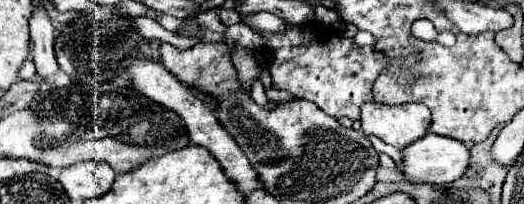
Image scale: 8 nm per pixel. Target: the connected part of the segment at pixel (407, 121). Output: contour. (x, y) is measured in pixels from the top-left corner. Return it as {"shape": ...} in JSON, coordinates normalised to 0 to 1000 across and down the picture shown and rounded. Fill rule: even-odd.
{"shape":[[[698,500],[687,549],[691,647],[714,657],[756,725],[805,676],[821,618],[821,539],[805,510],[737,520],[729,500]]]}

